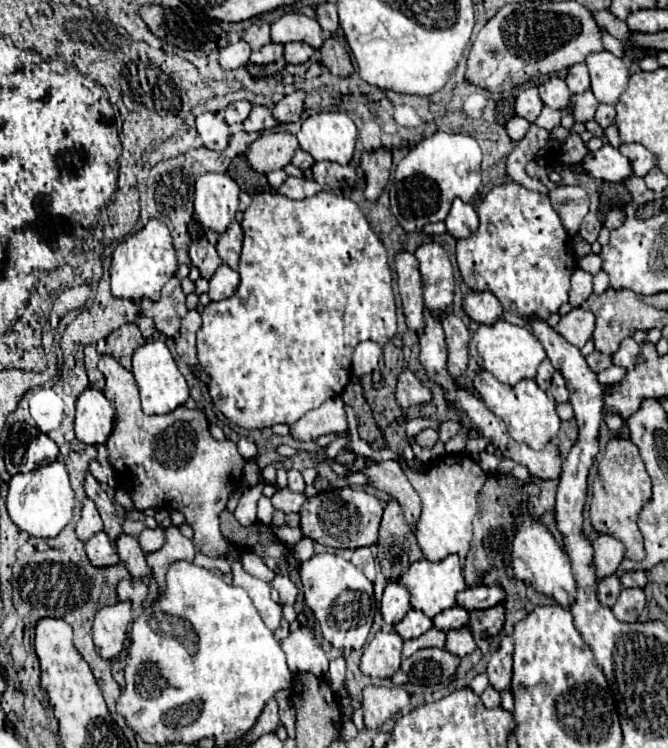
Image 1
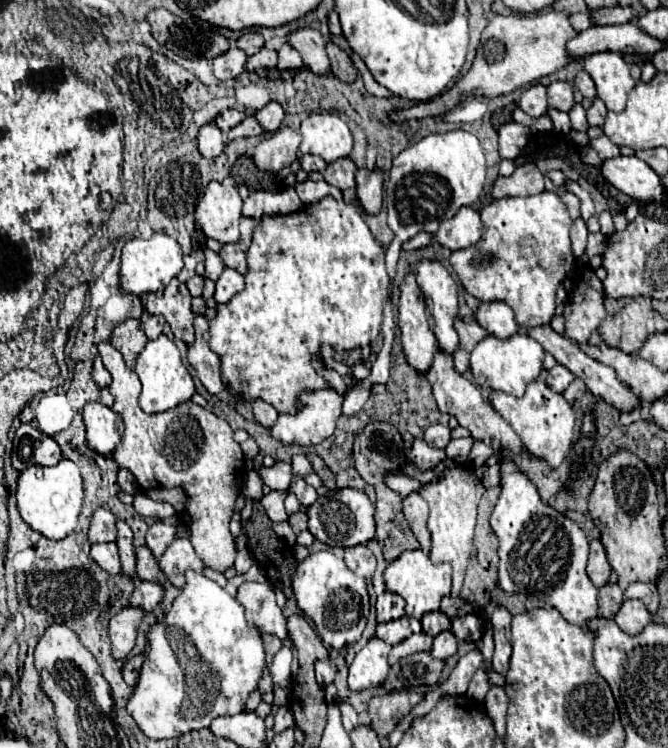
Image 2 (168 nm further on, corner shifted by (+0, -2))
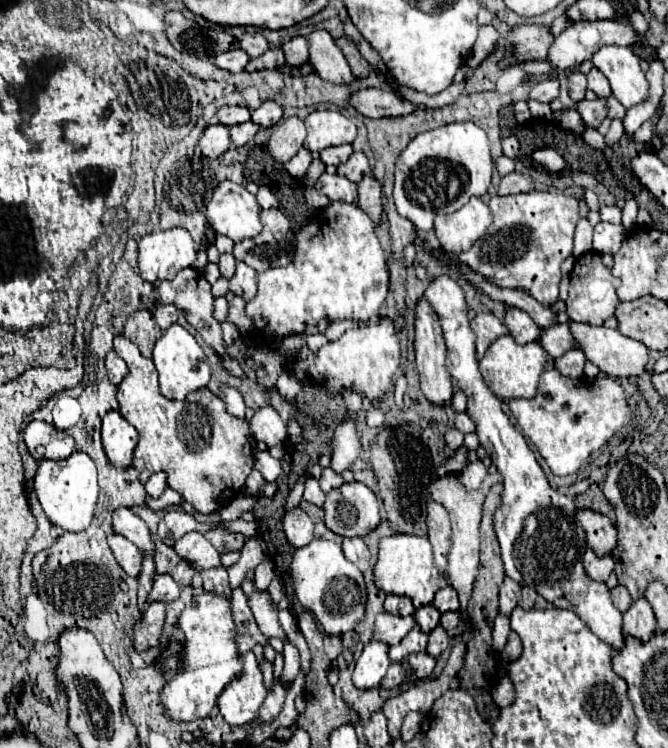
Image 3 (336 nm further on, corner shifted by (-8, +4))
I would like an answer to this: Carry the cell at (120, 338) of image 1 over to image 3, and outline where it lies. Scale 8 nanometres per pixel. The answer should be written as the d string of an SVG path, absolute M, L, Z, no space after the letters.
M145 309L135 311L133 315L129 315L129 319L125 323L125 331L123 331L123 335L131 343L137 343L143 357L151 357L153 345L161 337L161 333L163 331L157 327L157 323L153 319L153 313L145 311Z

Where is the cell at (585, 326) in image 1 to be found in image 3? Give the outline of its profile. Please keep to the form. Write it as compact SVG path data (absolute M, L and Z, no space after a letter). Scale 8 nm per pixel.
M589 251L581 255L575 261L575 267L571 271L571 287L569 287L569 297L567 297L567 315L569 319L577 323L589 323L589 325L603 325L613 313L615 307L619 305L619 297L615 289L619 287L619 279L611 275L611 271L603 265L601 255L595 251Z

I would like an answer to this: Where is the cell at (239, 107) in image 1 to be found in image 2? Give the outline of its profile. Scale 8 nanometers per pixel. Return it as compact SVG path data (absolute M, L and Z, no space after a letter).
M227 109L227 111L223 111L223 113L219 113L219 115L215 117L215 123L217 123L217 127L219 127L223 133L227 133L227 131L233 129L235 125L239 125L245 117L247 117L247 115L245 115L243 111Z

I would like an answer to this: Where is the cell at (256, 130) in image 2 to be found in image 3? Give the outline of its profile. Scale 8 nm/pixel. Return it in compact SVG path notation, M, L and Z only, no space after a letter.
M253 121L233 125L233 127L231 127L231 143L233 143L235 147L243 147L245 143L249 143L249 141L255 137L257 131L259 131L259 127L257 127Z

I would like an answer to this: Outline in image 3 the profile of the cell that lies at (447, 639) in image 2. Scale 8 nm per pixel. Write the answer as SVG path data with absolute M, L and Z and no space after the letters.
M439 625L429 633L429 645L427 645L427 653L431 657L439 657L451 643L451 637L447 635L447 631Z

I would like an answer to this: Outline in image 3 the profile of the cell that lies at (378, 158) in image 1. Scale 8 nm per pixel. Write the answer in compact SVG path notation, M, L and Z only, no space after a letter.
M365 175L365 179L361 179L357 203L369 215L369 219L379 225L383 213L383 187L373 175Z

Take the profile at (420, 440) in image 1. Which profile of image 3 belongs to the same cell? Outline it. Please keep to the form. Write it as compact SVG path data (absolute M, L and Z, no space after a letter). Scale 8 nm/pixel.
M455 427L447 429L447 431L445 431L445 443L447 443L449 449L457 449L457 447L461 447L461 445L463 445L463 433L457 431Z

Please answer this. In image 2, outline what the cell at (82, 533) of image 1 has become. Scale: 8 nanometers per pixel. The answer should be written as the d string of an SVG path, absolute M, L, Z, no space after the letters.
M101 507L93 513L93 521L89 527L89 541L91 543L105 543L117 539L117 517L107 509Z

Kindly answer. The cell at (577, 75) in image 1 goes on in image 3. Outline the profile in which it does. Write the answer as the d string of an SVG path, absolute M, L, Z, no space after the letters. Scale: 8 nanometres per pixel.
M595 67L587 75L587 87L591 91L595 91L597 97L609 97L611 95L611 87L609 87L607 77L599 69L595 69Z

